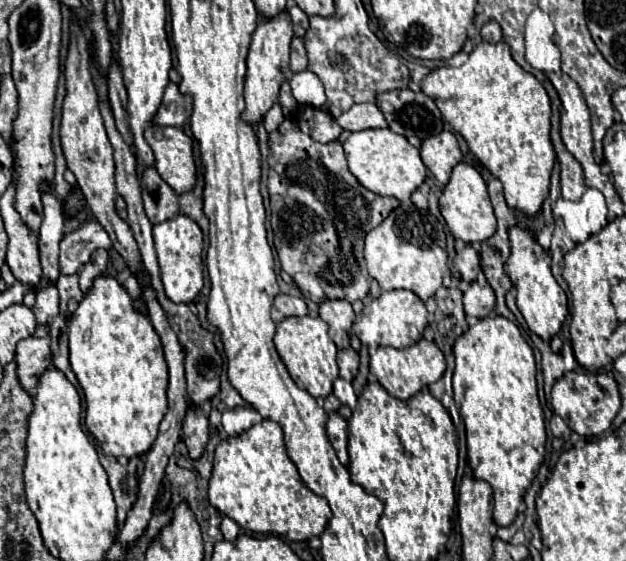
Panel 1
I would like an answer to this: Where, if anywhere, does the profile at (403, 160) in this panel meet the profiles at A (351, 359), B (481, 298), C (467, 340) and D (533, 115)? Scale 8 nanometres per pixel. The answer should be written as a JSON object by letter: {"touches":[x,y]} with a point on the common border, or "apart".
{"A":"apart","B":"apart","C":"apart","D":"apart"}

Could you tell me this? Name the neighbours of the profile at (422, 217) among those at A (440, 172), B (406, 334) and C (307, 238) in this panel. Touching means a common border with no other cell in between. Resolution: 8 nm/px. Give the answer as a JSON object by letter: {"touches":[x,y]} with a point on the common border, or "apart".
{"A":"apart","B":{"touches":[407,289]},"C":{"touches":[364,241]}}

